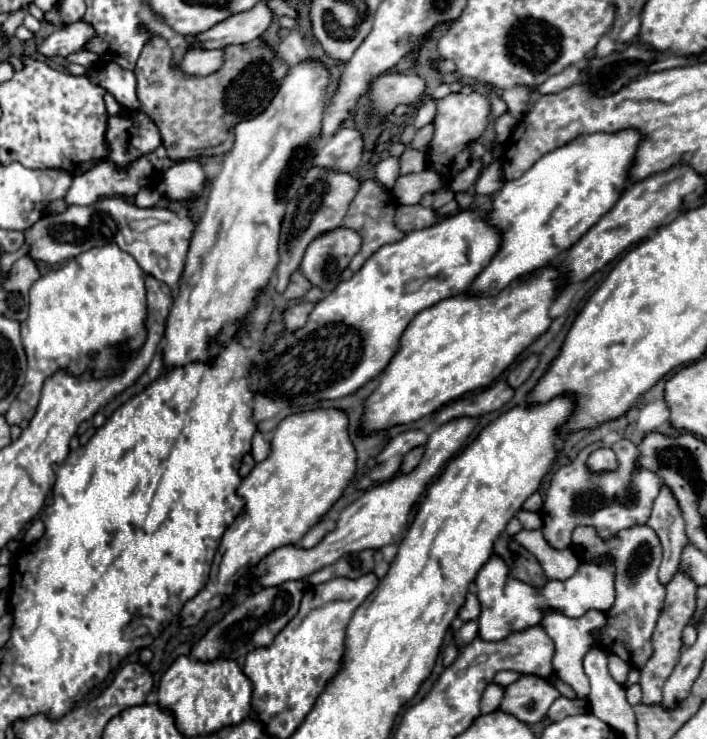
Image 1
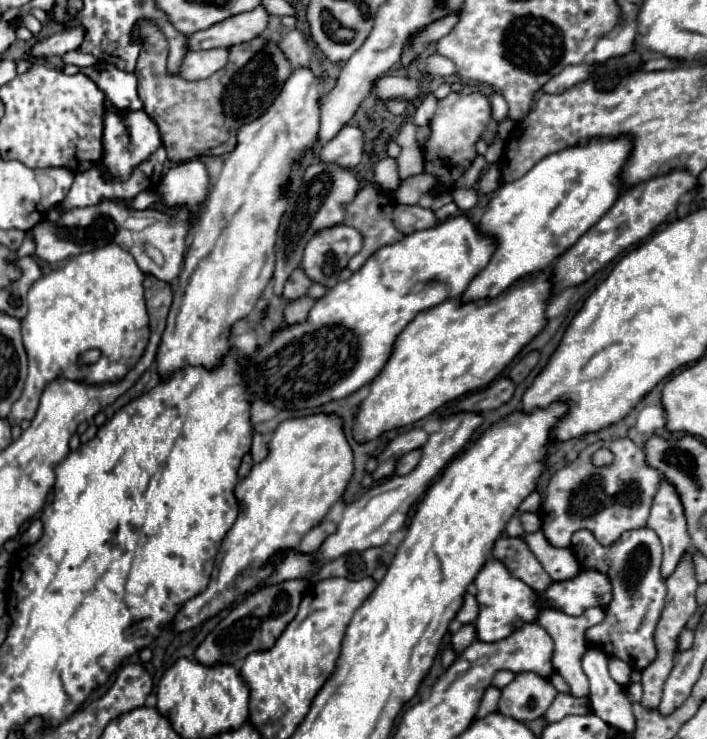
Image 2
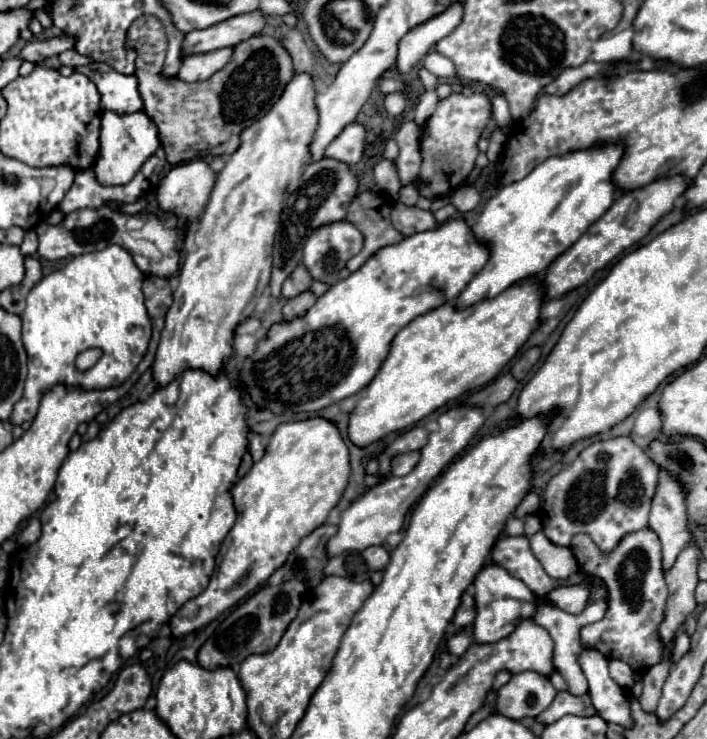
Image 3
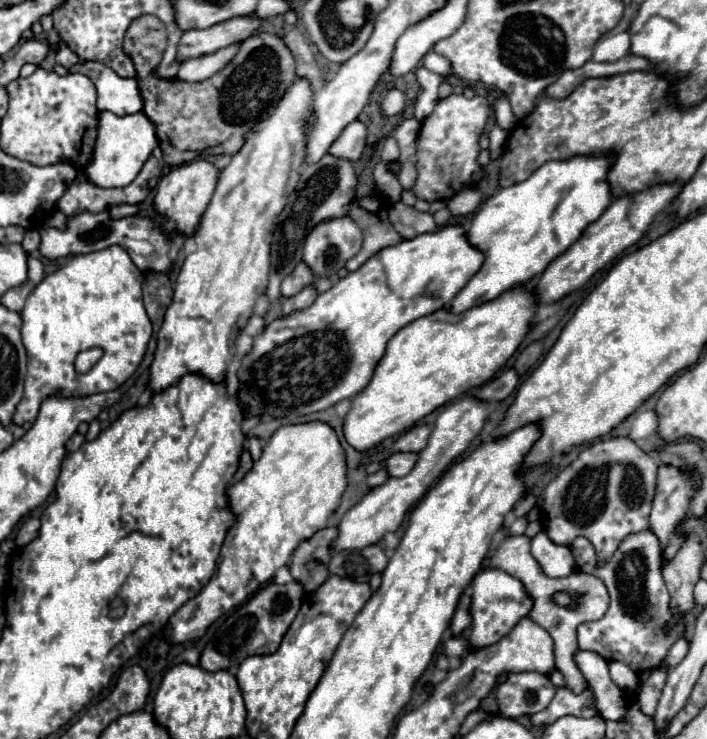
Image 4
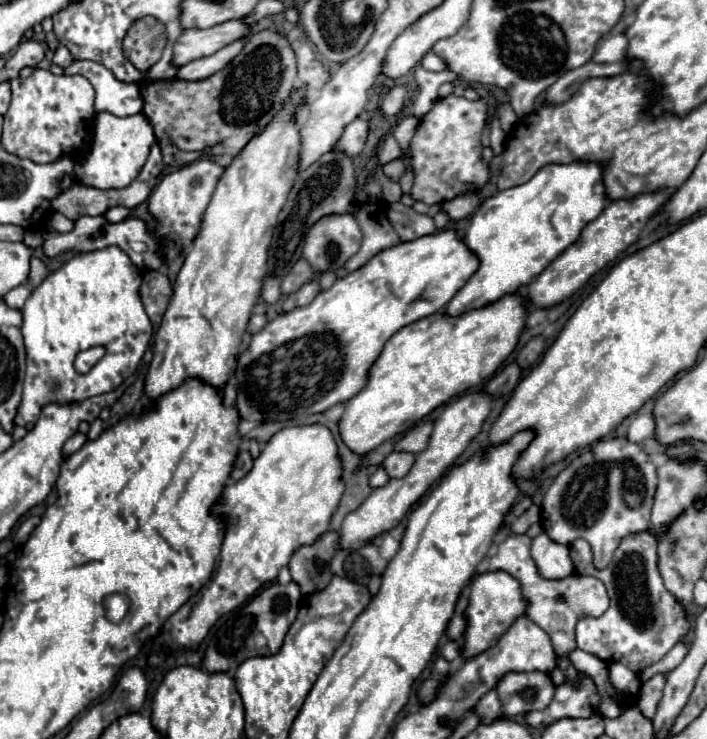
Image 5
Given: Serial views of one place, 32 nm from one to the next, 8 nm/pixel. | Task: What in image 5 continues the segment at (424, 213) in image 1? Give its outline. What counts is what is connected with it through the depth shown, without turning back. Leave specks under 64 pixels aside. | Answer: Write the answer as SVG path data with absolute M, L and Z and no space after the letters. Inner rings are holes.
M402 202L388 204L388 220L396 228L396 234L400 236L402 242L410 242L436 232L436 226L430 216L418 214L412 208L404 206Z

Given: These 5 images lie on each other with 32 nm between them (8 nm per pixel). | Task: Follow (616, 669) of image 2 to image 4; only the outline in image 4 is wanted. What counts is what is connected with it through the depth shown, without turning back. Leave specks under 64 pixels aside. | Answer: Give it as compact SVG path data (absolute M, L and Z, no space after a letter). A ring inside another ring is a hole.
M610 662L610 678L612 682L632 700L636 696L636 688L640 684L638 674L634 670L630 670L626 664L620 662Z

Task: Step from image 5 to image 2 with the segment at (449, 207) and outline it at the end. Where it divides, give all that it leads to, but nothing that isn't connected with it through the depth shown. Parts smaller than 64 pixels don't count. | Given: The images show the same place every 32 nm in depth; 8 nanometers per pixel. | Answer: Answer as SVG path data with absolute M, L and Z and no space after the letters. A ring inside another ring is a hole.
M456 188L456 190L452 192L452 200L454 200L454 204L456 204L462 212L468 212L470 208L476 206L476 202L478 202L478 192L476 192L476 188Z

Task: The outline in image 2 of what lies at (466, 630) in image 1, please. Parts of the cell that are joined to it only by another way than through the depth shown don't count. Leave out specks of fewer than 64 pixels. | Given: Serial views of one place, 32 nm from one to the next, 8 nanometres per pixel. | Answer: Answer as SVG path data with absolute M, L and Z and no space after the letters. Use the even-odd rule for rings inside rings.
M468 624L468 626L462 626L456 634L452 634L452 640L450 640L450 646L456 654L462 654L472 642L474 642L474 626Z

